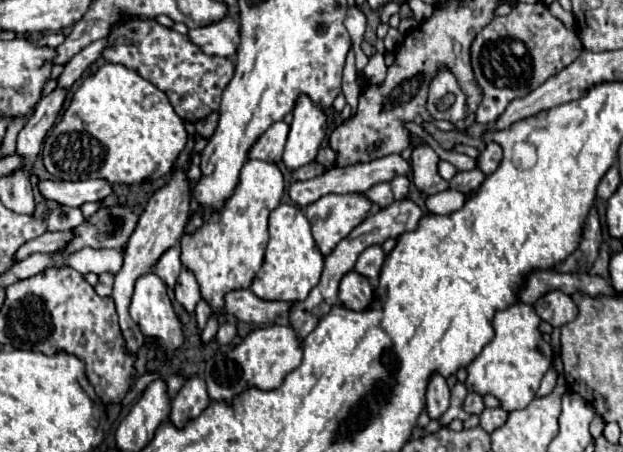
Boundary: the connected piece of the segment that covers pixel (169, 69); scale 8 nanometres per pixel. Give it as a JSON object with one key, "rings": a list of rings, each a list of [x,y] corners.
{"rings":[[[127,18],[121,26],[115,26],[109,34],[109,42],[113,46],[107,46],[103,52],[103,58],[107,62],[113,64],[123,64],[125,68],[135,70],[141,78],[149,80],[151,84],[155,84],[159,90],[163,90],[171,102],[171,106],[175,108],[175,112],[183,118],[183,120],[199,120],[205,118],[207,114],[219,110],[219,102],[221,102],[221,94],[225,90],[225,86],[229,84],[229,80],[233,78],[233,64],[229,58],[215,58],[215,56],[207,56],[199,50],[199,46],[195,46],[193,42],[187,40],[187,36],[165,28],[161,24],[157,24],[155,20],[141,20],[141,18]]]}

